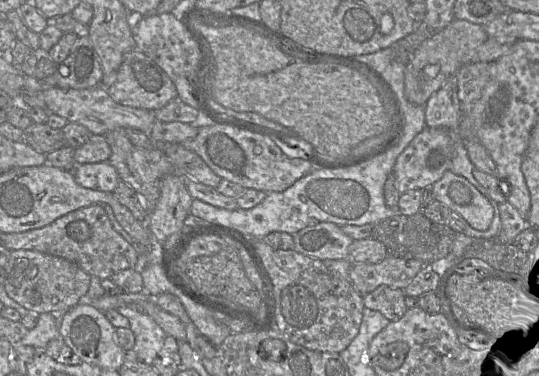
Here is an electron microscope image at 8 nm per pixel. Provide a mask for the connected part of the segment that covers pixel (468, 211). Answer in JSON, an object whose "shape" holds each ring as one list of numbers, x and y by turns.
{"shape":[[450,170,431,186,435,200,459,213,473,228,486,230,493,219,490,201,466,178]]}

